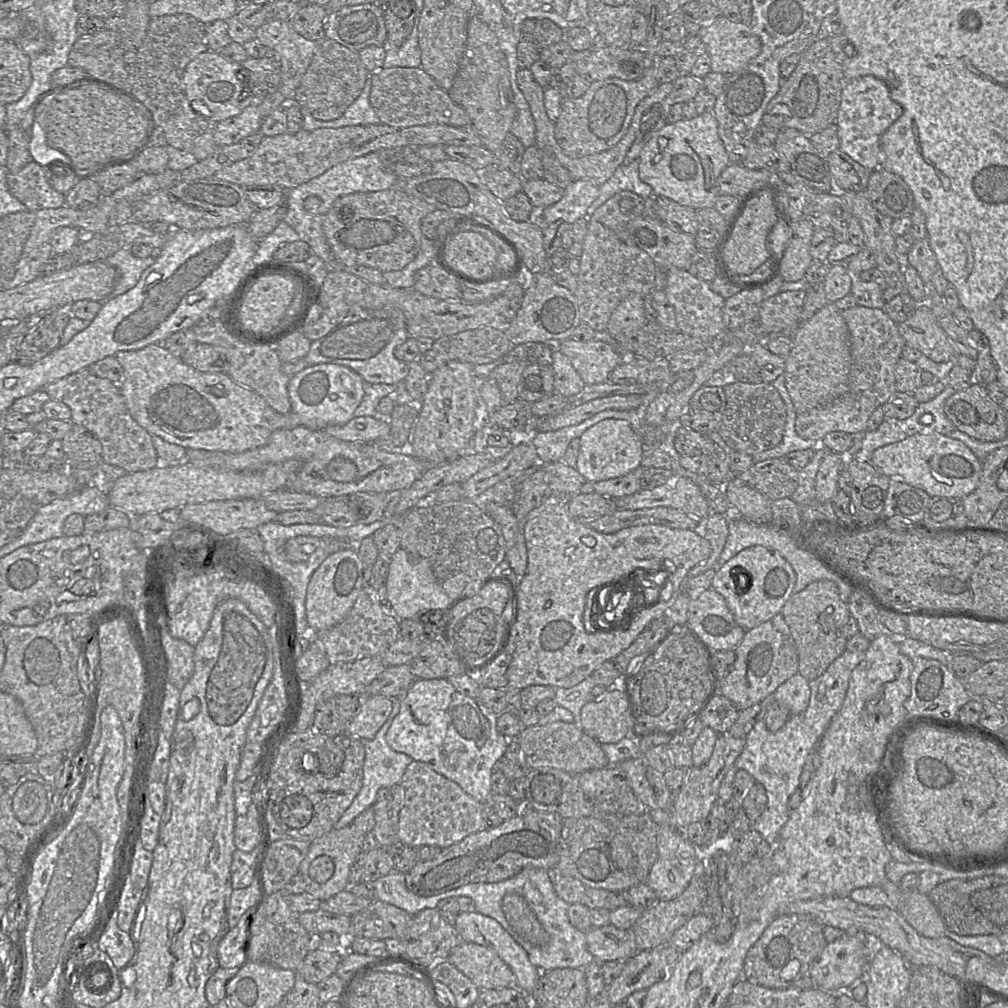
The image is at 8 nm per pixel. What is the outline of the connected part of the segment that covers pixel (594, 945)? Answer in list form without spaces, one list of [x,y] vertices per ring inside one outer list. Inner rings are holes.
[[[612,924],[591,928],[586,932],[586,943],[595,961],[628,960],[637,952],[632,929],[620,929]]]

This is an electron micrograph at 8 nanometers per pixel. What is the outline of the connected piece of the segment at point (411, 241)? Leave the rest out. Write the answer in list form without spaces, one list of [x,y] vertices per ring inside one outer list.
[[[389,188],[376,192],[356,192],[335,200],[330,210],[322,216],[322,227],[327,242],[335,258],[345,266],[368,266],[382,273],[398,271],[410,263],[420,250],[421,220],[432,211],[433,205],[399,188]]]

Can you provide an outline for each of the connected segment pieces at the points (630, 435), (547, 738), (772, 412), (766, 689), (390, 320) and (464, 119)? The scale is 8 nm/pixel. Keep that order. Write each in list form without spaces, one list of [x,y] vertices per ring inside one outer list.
[[[609,418],[588,428],[580,437],[576,470],[592,483],[623,476],[641,466],[644,444],[628,421]]]
[[[556,721],[546,725],[525,727],[516,739],[524,752],[525,763],[529,769],[548,767],[579,775],[609,766],[601,745],[574,722]]]
[[[736,381],[724,387],[724,391],[726,407],[718,433],[725,442],[725,449],[755,456],[781,442],[786,423],[786,406],[771,383]]]
[[[781,613],[746,631],[735,653],[733,669],[721,680],[718,693],[729,699],[738,711],[761,702],[773,694],[779,685],[798,673],[796,645]]]
[[[390,307],[377,310],[353,311],[324,337],[312,341],[308,354],[304,357],[308,366],[333,363],[346,366],[357,372],[366,382],[375,384],[398,384],[408,375],[408,363],[396,358],[394,351],[397,346],[409,338],[405,316],[399,308]]]
[[[422,67],[381,68],[372,73],[370,103],[381,123],[394,127],[425,124],[451,126],[471,125],[470,117],[463,107],[454,103]]]

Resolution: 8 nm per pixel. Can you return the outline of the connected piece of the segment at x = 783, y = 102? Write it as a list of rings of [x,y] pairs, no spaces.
[[[828,39],[816,40],[800,54],[800,61],[787,79],[782,79],[778,93],[770,100],[762,123],[773,129],[795,128],[813,135],[836,123],[845,74]]]

